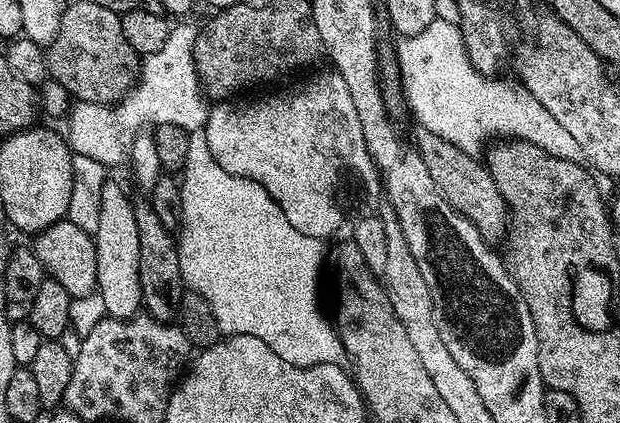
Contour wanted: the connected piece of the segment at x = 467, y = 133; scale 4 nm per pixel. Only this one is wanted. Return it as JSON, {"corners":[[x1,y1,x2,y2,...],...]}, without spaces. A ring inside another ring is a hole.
{"corners":[[436,18,424,26,420,34,400,40,402,56,398,72,402,76,406,105,419,120,417,123,452,142,462,152,478,154,491,138,505,138,532,142,540,146,540,150,548,150,548,154,581,161,583,155,576,138,572,138,572,134,568,134,568,130,564,130,564,126,560,126,560,122,556,122,556,118,552,118,525,88,505,84,499,78,476,71,466,53,461,27,453,19,442,19]]}

